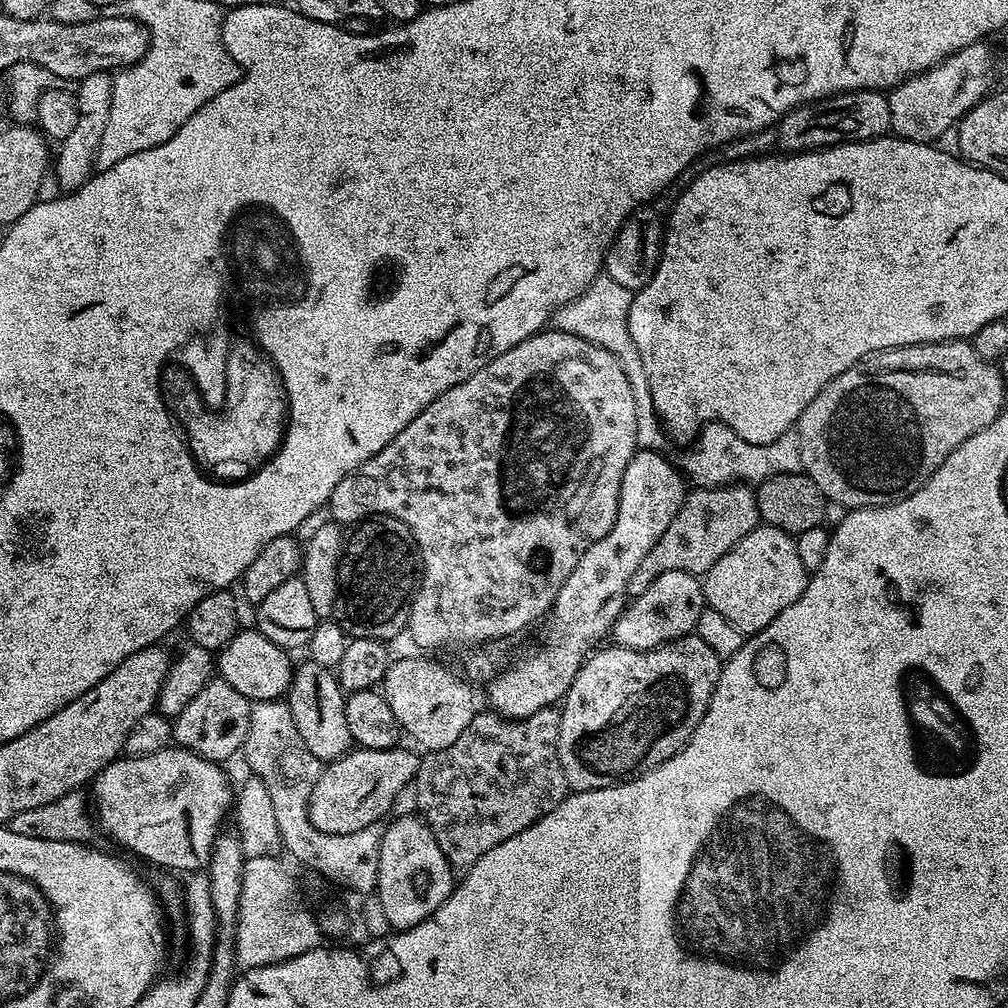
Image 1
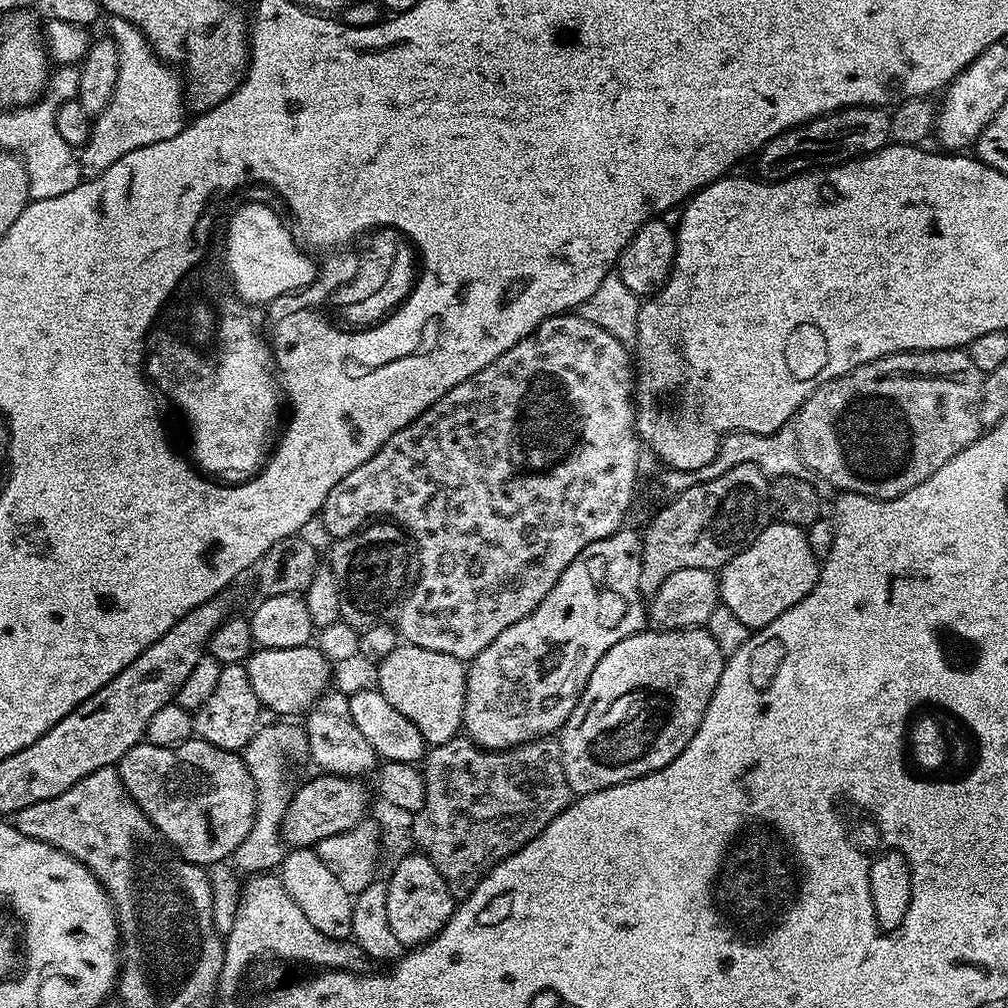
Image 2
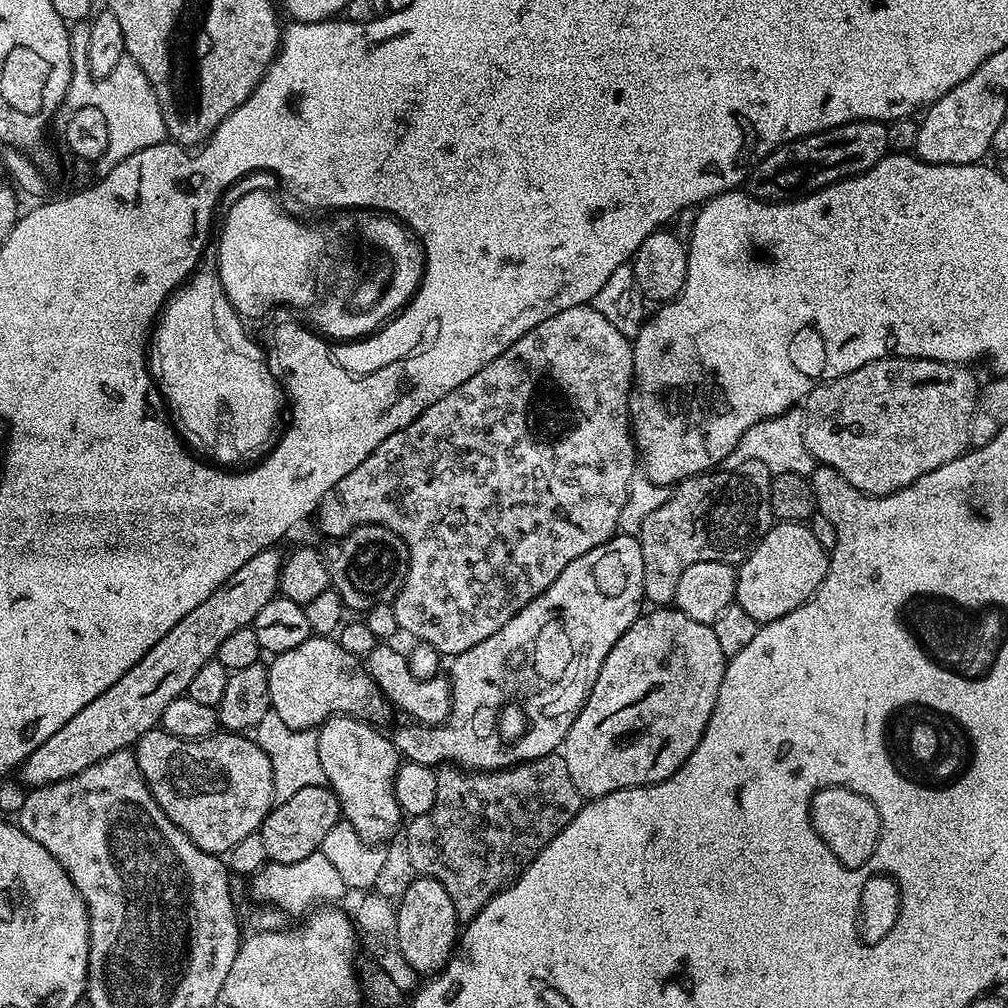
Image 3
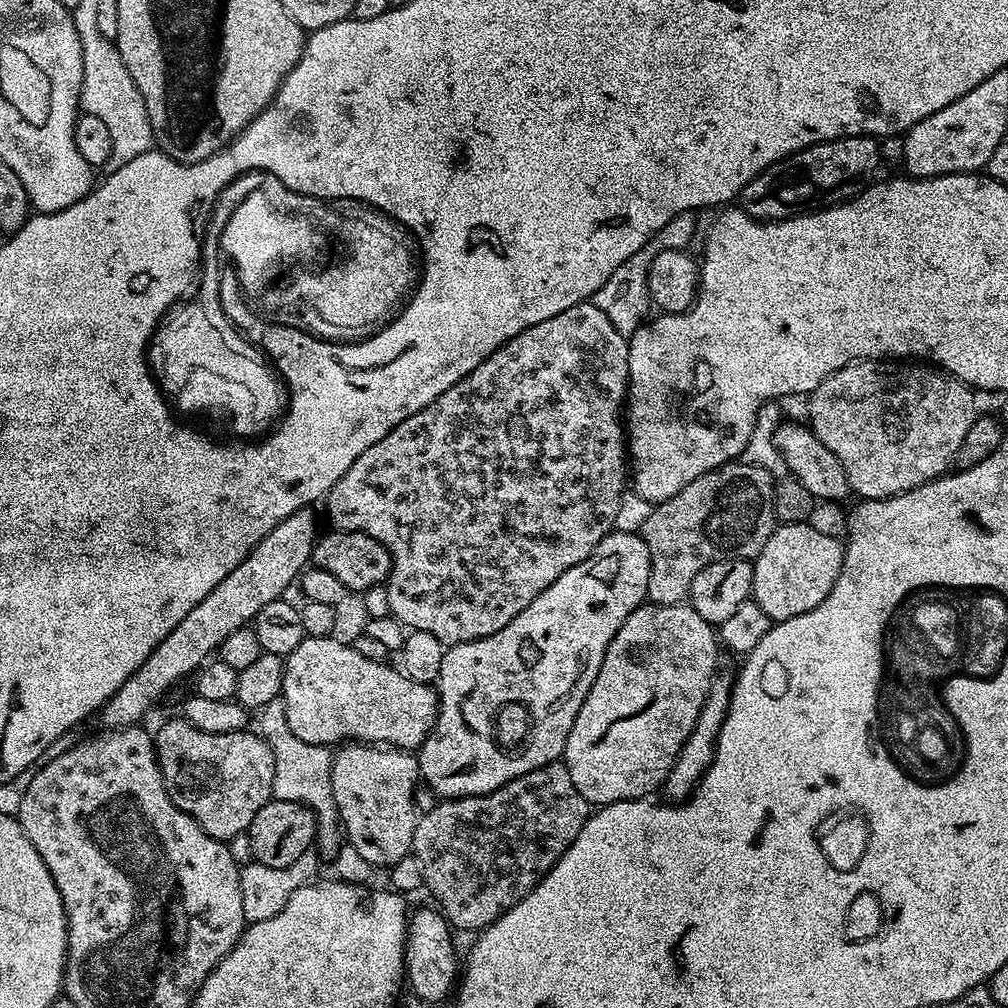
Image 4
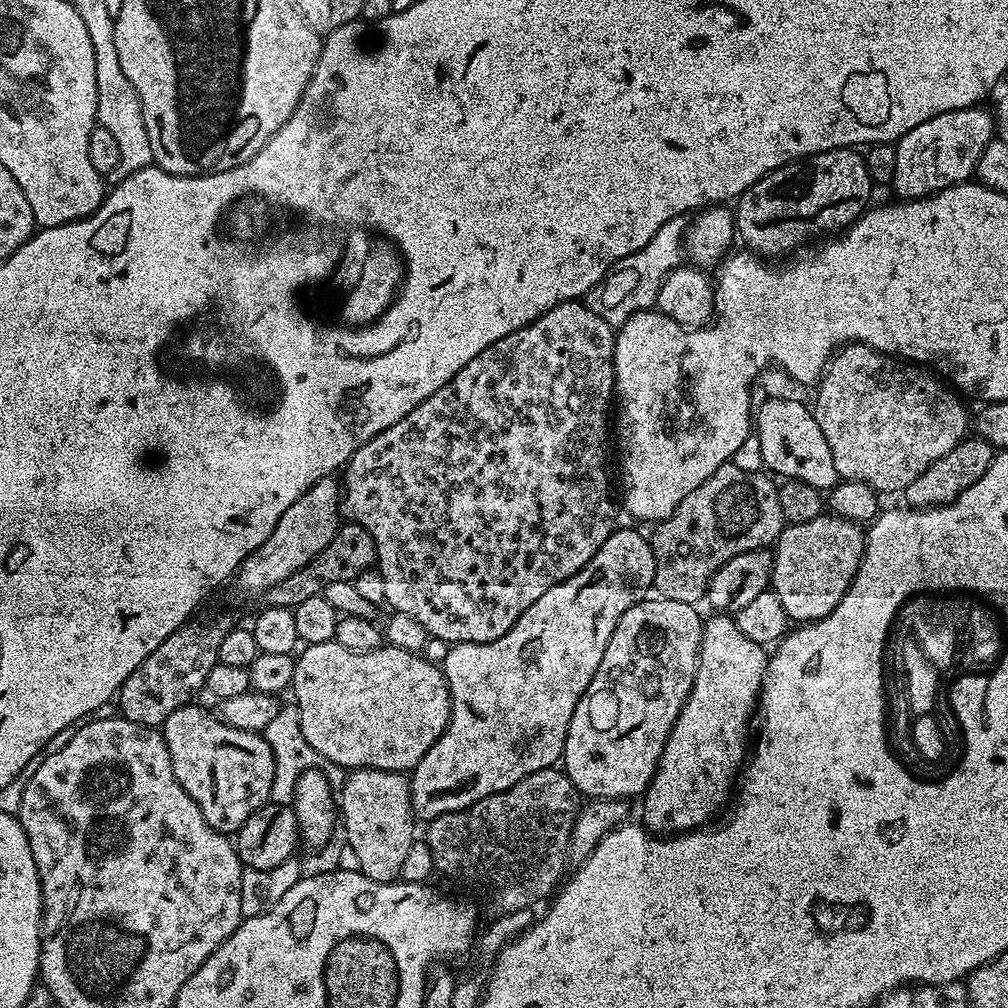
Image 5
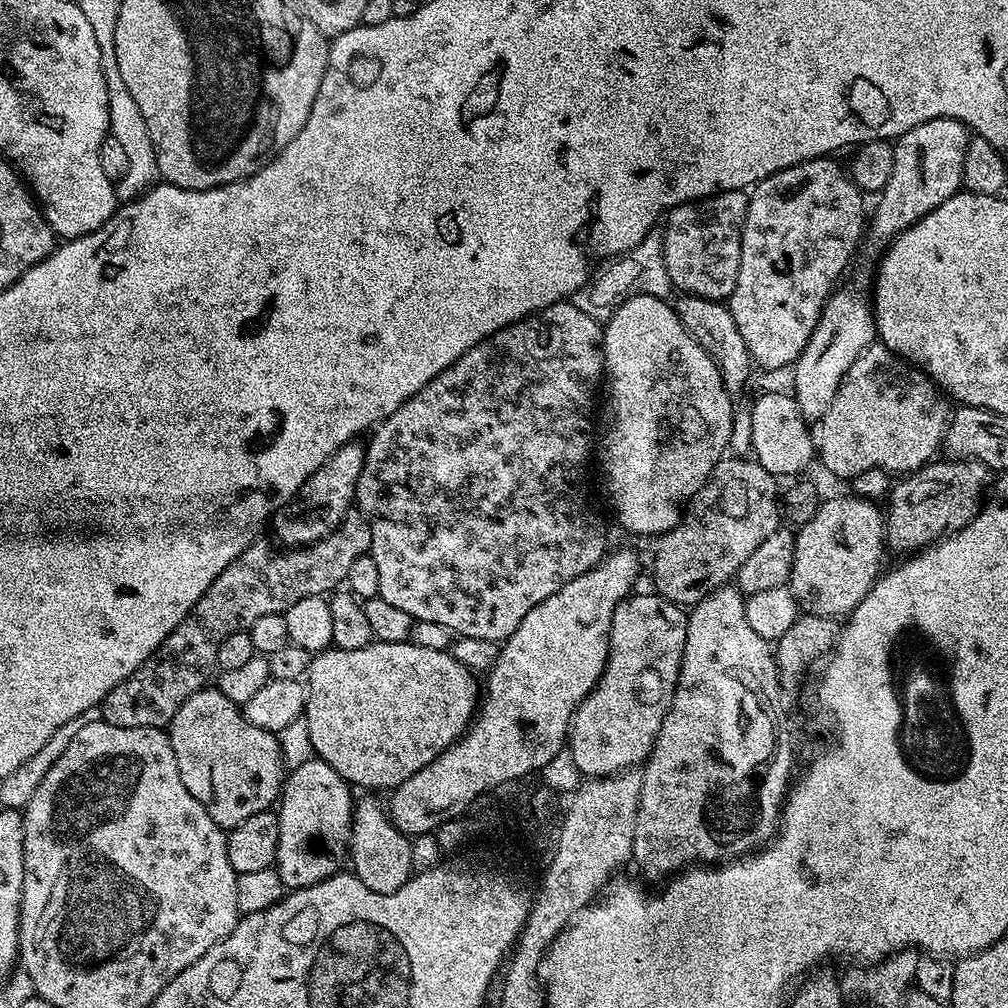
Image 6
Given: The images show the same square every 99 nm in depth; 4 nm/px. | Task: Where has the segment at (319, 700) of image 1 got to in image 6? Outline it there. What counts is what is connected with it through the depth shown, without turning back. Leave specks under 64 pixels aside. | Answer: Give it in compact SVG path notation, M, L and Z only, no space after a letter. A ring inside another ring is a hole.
M368 794L365 800L357 799L354 804L354 819L352 822L352 838L350 841L350 865L351 871L370 890L378 894L394 894L394 890L402 890L406 882L414 875L411 864L412 841L404 833L399 832L388 819L385 805L375 800L375 795Z

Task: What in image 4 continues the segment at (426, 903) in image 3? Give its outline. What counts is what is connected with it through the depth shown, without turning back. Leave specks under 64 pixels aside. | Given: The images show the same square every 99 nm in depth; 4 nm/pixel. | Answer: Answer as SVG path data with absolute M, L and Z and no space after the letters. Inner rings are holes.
M432 906L418 909L413 916L411 913L407 917L406 927L408 933L404 939L404 974L407 987L412 987L410 988L411 995L433 1006L439 1006L447 998L448 991L450 991L450 996L450 993L458 984L458 959L454 952L454 942L452 941L453 929L448 921L444 919L444 913Z

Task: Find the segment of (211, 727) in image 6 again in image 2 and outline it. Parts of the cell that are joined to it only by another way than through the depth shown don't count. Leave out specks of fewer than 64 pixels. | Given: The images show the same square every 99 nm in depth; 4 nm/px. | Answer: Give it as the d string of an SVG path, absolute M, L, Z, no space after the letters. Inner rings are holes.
M199 738L183 740L176 746L154 746L147 742L141 742L134 745L130 750L126 750L126 754L119 762L118 771L120 781L124 784L128 795L132 797L132 801L147 814L150 818L150 822L160 831L161 836L163 836L165 841L170 845L172 851L175 852L177 856L182 857L186 862L207 866L219 860L227 861L229 857L231 857L232 852L238 850L238 846L242 846L242 838L246 838L246 834L250 834L250 826L254 826L256 787L254 786L254 778L250 774L247 765L244 764L244 757L240 752L227 752Z

